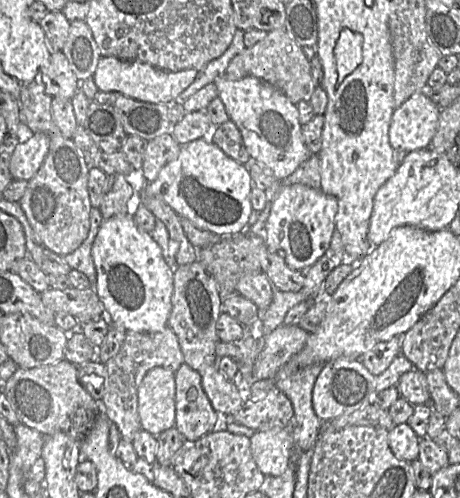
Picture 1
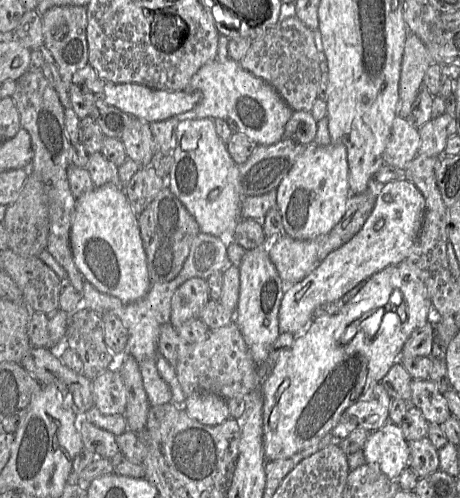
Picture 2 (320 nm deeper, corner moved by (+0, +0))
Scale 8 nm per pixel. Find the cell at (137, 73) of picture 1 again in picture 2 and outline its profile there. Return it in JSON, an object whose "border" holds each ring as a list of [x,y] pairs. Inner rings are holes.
{"border":[[[106,82],[102,95],[109,106],[113,106],[131,117],[147,123],[166,120],[178,114],[188,112],[201,100],[200,91],[158,90],[136,83]]]}

